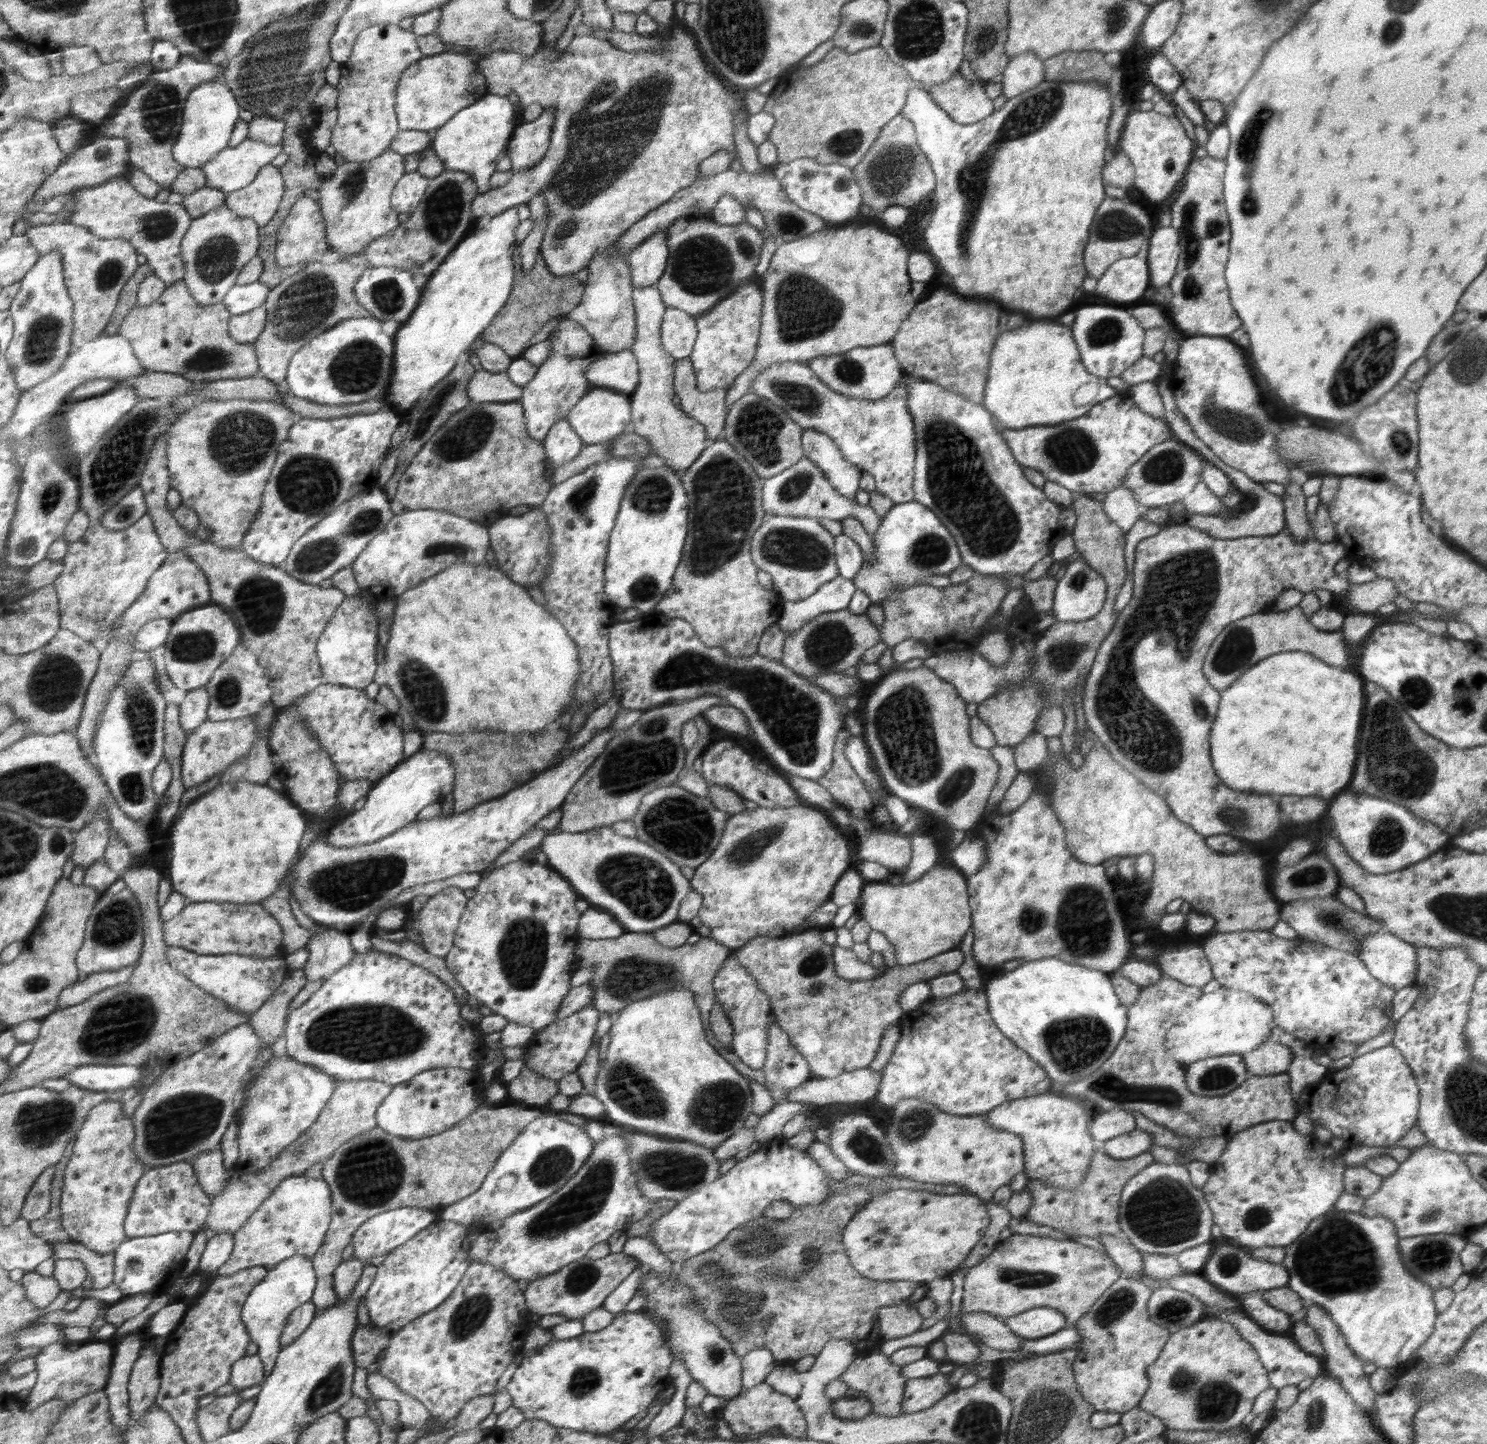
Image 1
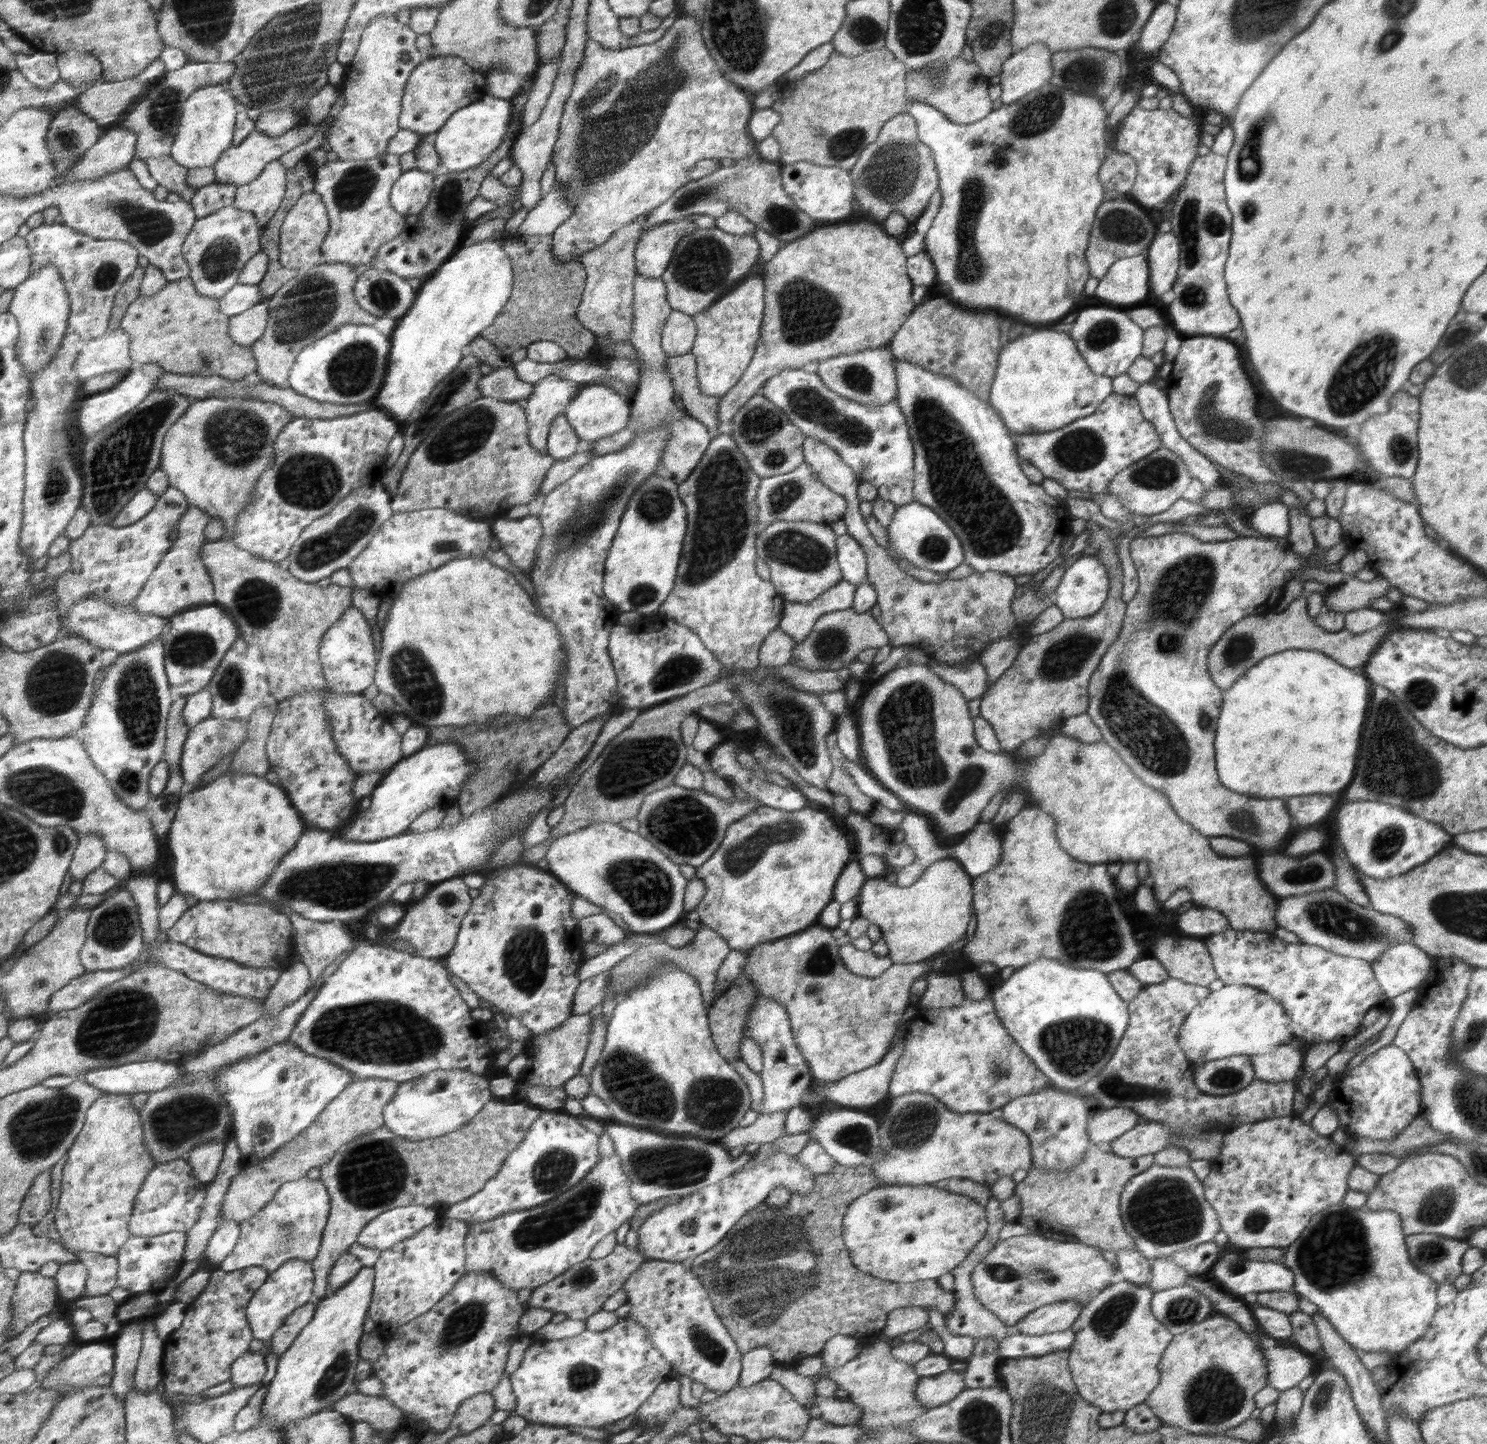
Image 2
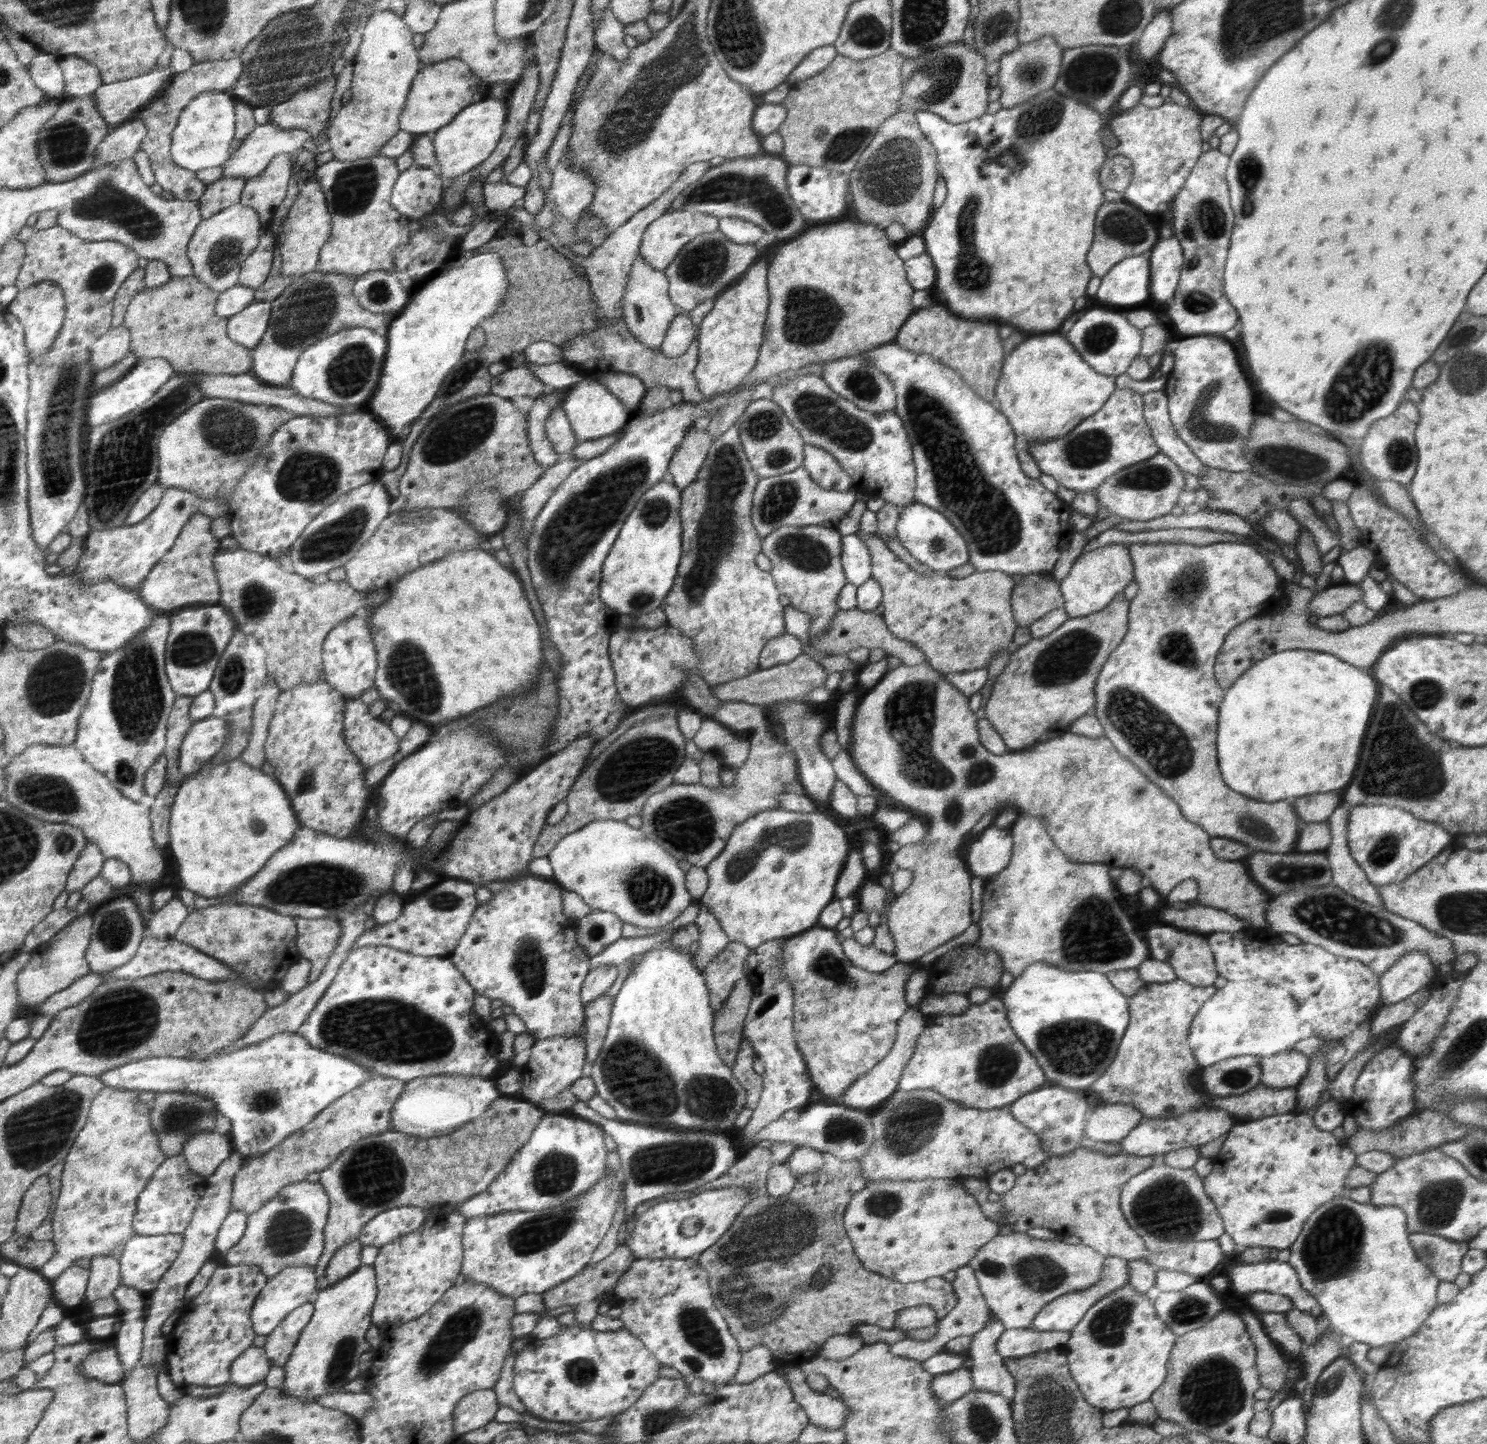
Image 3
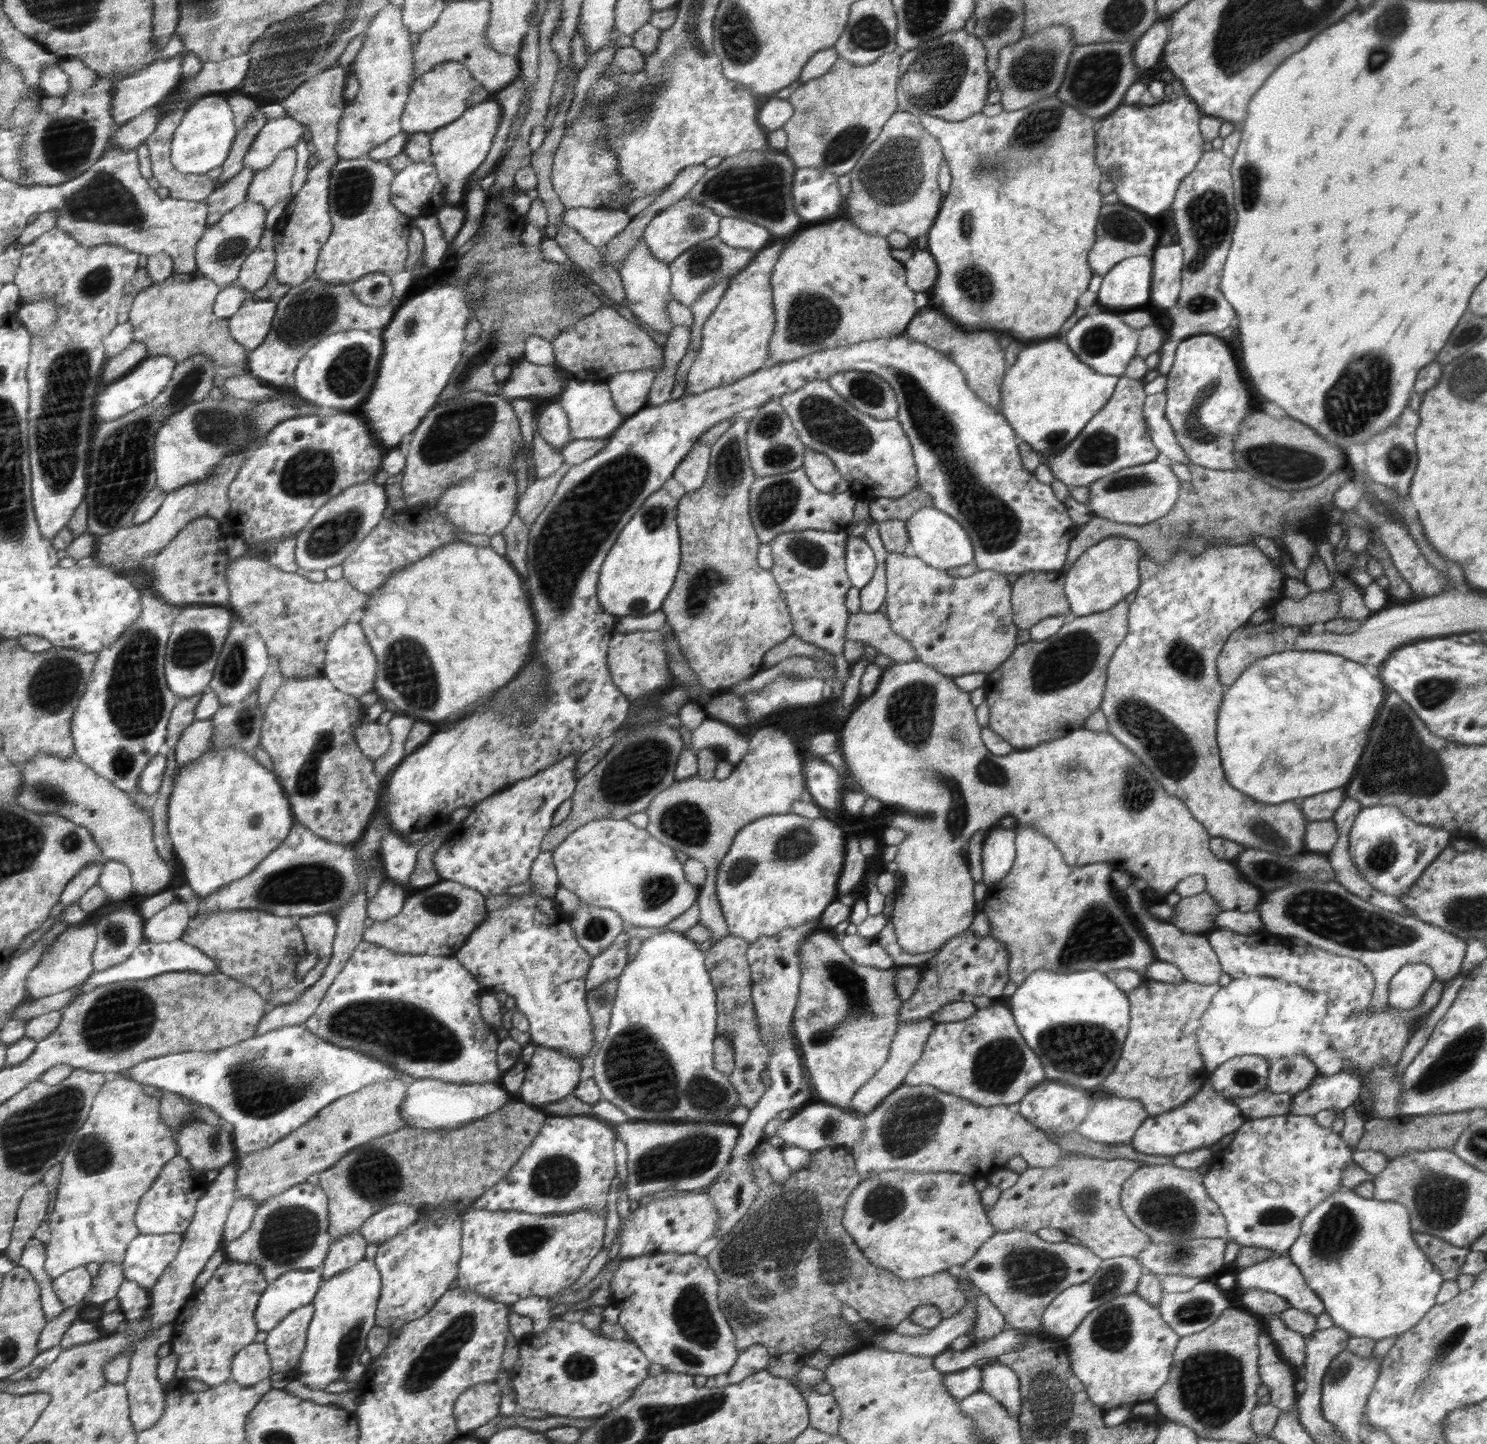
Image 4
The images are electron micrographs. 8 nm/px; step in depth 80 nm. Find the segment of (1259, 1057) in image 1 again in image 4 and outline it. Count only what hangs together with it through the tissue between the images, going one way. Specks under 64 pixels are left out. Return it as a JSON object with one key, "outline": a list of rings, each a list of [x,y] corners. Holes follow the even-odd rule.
{"outline":[[[1285,1056],[1270,1062],[1265,1088],[1295,1095],[1310,1086],[1316,1073],[1316,1065],[1305,1056]]]}

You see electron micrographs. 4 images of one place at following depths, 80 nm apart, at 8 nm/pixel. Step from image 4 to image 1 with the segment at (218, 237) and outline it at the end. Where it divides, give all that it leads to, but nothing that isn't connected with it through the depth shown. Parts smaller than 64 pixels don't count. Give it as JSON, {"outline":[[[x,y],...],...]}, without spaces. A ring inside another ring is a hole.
{"outline":[[[226,205],[202,213],[193,222],[181,240],[181,257],[184,258],[186,274],[184,283],[196,304],[210,306],[222,303],[228,293],[237,286],[237,280],[247,263],[251,263],[260,251],[260,226],[249,216],[238,216]]]}

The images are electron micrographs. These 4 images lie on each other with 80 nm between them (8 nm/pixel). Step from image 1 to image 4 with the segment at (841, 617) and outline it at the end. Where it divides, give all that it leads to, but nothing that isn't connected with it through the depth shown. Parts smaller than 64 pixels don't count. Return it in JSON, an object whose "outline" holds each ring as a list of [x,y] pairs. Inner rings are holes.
{"outline":[[[879,611],[849,613],[845,640],[848,643],[855,640],[868,644],[868,646],[876,648],[879,653],[894,659],[896,663],[917,660],[917,652],[910,641],[898,636],[892,629],[889,617]]]}

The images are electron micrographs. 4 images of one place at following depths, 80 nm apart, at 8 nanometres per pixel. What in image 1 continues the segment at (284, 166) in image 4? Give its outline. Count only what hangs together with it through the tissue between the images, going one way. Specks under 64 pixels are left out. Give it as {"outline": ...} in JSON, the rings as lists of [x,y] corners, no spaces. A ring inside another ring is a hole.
{"outline":[[[268,163],[248,187],[226,193],[224,205],[238,216],[249,216],[259,226],[264,226],[277,214],[284,192],[285,181],[280,167]]]}

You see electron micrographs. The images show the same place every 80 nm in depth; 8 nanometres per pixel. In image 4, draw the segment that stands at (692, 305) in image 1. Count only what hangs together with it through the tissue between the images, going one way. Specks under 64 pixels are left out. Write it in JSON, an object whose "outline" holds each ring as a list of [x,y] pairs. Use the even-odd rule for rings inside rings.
{"outline":[[[718,235],[695,244],[689,251],[682,252],[681,256],[669,265],[669,269],[672,270],[672,287],[669,288],[669,292],[673,300],[691,307],[698,297],[704,295],[722,279],[734,277],[744,270],[754,256],[752,252],[753,250],[746,248],[732,248]]]}

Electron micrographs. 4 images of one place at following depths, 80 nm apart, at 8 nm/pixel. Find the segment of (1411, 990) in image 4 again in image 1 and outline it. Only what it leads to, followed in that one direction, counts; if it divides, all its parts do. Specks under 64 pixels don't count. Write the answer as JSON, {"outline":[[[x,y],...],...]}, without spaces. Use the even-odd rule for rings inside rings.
{"outline":[[[1386,931],[1368,933],[1360,942],[1357,957],[1370,974],[1395,992],[1415,981],[1415,947]]]}

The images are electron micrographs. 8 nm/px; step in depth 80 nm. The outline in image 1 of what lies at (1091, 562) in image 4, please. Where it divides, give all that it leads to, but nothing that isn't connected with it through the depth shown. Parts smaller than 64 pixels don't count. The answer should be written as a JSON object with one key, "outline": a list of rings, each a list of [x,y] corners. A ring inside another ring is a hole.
{"outline":[[[1081,559],[1067,562],[1064,576],[1057,582],[1053,596],[1053,613],[1058,622],[1082,622],[1096,616],[1105,603],[1107,584],[1100,573]]]}

